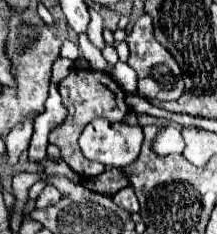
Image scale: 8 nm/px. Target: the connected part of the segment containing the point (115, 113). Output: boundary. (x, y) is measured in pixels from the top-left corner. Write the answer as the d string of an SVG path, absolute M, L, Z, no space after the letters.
M72 68L70 74L58 84L58 92L62 96L64 106L68 108L68 118L62 126L58 126L56 130L52 130L50 134L50 144L58 144L62 150L62 158L70 164L70 168L84 176L84 178L92 178L104 172L106 166L102 166L100 162L90 162L80 146L78 146L78 136L80 132L86 128L86 124L90 124L94 118L98 116L106 116L110 122L120 122L122 118L126 118L126 114L130 112L128 104L126 104L126 92L112 80L110 74L106 72L96 72L96 70L80 70L80 68Z

